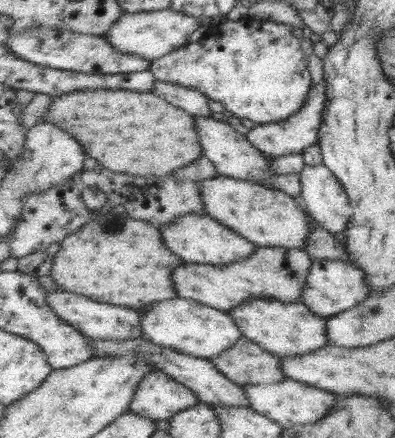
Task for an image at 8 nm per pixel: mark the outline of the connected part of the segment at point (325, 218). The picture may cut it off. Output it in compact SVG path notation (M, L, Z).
M324 164L304 165L300 171L301 194L305 210L311 215L314 222L321 224L327 231L341 233L346 225L351 223L354 215L354 206L350 196L337 176Z

